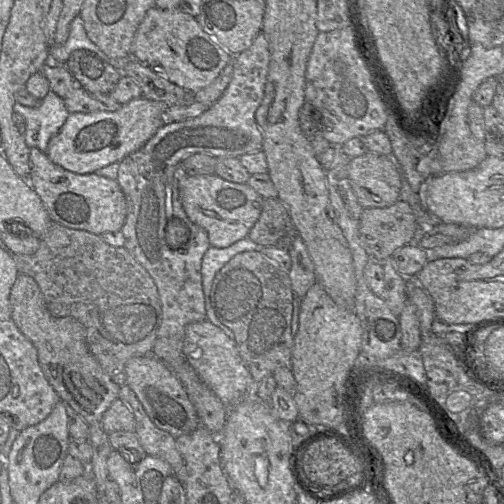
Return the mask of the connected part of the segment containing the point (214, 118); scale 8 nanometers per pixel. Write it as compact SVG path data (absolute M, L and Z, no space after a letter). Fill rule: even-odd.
M260 32L245 51L233 56L233 74L223 95L200 116L171 124L164 124L137 151L129 154L119 162L117 182L125 196L127 216L121 232L124 236L124 247L153 279L162 306L162 319L152 355L167 366L180 366L186 361L183 354L185 328L188 324L206 319L205 300L203 294L201 264L205 252L210 247L207 232L192 223L187 217L174 179L176 166L193 154L204 153L215 158L236 157L262 150L263 135L256 122L255 113L260 106L268 75L270 52L268 41ZM177 218L184 222L190 230L187 244L178 250L171 249L165 240L167 222Z

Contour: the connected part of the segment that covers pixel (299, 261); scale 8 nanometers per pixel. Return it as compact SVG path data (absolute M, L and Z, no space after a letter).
M299 235L294 239L288 252L292 261L288 273L291 287L293 293L302 299L310 287L317 282L314 264L304 241Z

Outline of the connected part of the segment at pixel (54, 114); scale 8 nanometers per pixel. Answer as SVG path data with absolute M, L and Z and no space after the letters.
M50 90L37 107L15 103L13 110L24 116L25 142L29 148L37 147L46 153L50 139L66 122L70 112L64 99Z

